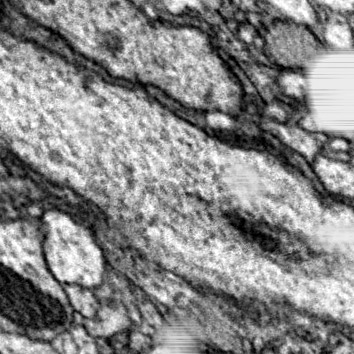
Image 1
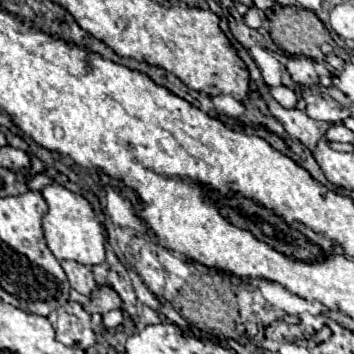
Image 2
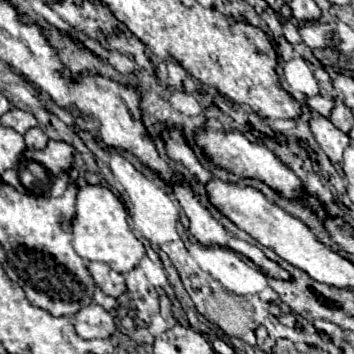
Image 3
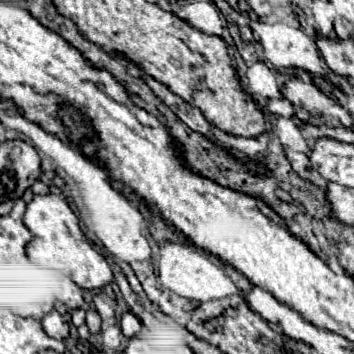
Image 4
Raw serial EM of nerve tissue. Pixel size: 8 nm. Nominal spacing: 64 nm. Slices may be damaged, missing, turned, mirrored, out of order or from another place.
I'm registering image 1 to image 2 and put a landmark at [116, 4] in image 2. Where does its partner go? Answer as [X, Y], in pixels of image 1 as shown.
[107, 26]

